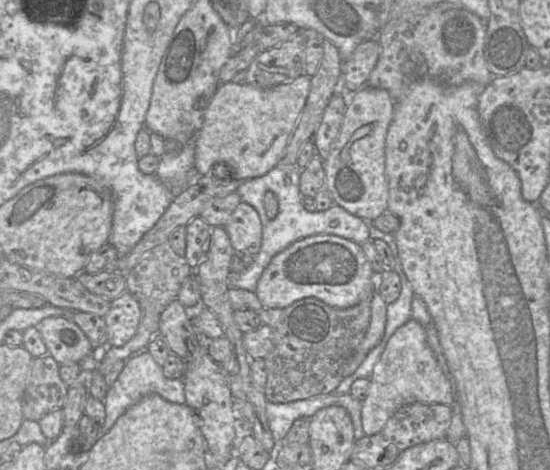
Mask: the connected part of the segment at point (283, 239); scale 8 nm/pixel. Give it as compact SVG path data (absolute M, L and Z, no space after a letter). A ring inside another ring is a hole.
M282 159L274 168L272 168L265 175L257 178L244 180L237 188L236 193L240 196L242 201L250 204L257 211L260 217L260 221L262 224L262 242L259 252L254 256L253 262L249 266L245 267L239 273L232 273L232 271L230 272L229 275L230 287L255 292L258 280L264 269L268 266L268 264L272 260L272 258L279 252L286 249L289 245L302 238L312 235L336 235L345 239L349 239L360 245L362 245L364 242L370 239L370 233L369 233L370 224L366 220L360 217L352 215L339 205L334 204L325 211L314 211L314 212L307 211L302 205L303 196L300 193L301 170L302 168L298 165L298 163L288 164L284 163ZM267 191L273 192L278 201L278 213L274 219L269 219L267 217L266 210L264 208L263 197Z

